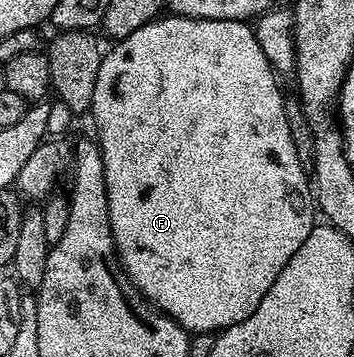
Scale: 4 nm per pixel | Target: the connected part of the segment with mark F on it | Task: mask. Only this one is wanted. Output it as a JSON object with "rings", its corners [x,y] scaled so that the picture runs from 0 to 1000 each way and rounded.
{"rings":[[[452,45],[387,78],[387,90],[333,109],[316,129],[325,132],[294,148],[285,190],[274,202],[274,246],[263,246],[251,331],[268,339],[268,364],[280,373],[274,401],[294,448],[308,627],[325,703],[336,709],[336,742],[404,821],[404,832],[492,902],[511,908],[520,924],[540,936],[636,927],[726,874],[726,852],[749,840],[749,818],[771,807],[771,784],[794,773],[794,751],[828,728],[828,706],[862,683],[873,650],[895,630],[884,521],[870,479],[867,487],[856,479],[856,454],[845,445],[845,420],[822,378],[822,342],[811,333],[799,263],[788,255],[791,221],[760,179],[718,81],[695,59]]]}

